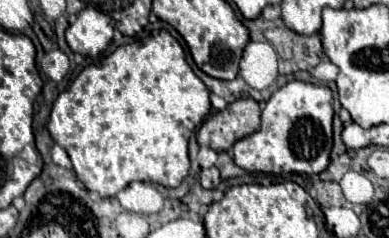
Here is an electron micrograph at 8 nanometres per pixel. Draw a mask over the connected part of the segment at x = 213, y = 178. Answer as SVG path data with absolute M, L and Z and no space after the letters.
M209 167L209 169L201 169L201 185L205 189L215 189L219 185L219 171L215 167Z

